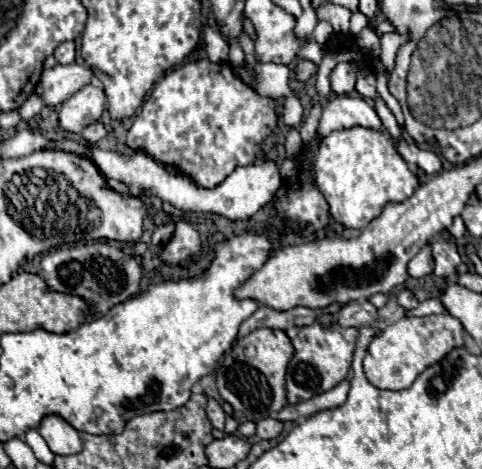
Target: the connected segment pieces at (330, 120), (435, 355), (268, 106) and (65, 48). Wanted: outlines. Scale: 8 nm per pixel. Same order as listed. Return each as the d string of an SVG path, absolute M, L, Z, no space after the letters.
M332 96L332 100L324 106L318 134L330 134L332 130L352 128L352 126L368 126L374 130L382 130L382 122L374 108L358 96Z
M448 312L424 318L402 318L396 324L386 326L384 332L372 340L364 358L364 374L376 388L404 390L418 378L418 374L444 360L454 348L464 348L464 326L460 326L460 320L452 318Z
M208 58L182 64L170 70L144 102L140 114L134 118L126 136L126 146L152 156L156 162L176 168L190 176L202 188L216 188L238 166L250 166L258 160L262 142L276 130L278 118L274 112L274 100L256 94L246 86L226 64L212 64Z
M62 42L56 50L54 50L54 58L60 64L72 64L74 62L74 42Z

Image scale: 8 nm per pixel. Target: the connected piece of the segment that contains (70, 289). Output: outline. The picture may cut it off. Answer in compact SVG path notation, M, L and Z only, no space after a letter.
M106 242L74 246L46 254L40 262L40 268L42 268L40 276L50 290L84 298L90 304L92 312L98 316L104 316L112 306L140 294L142 280L140 264L134 260L134 256L126 256L120 248L114 248Z

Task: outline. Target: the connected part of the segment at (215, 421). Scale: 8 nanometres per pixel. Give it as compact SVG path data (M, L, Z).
M210 398L210 400L208 400L206 412L208 412L208 418L210 418L212 426L214 426L214 428L218 428L218 430L224 430L224 420L226 420L226 414L224 414L222 406L220 406L214 398Z

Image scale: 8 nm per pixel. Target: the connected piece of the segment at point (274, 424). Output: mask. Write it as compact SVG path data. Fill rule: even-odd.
M264 418L256 424L256 438L260 440L272 440L278 438L278 434L282 432L282 422L274 420L274 418Z

